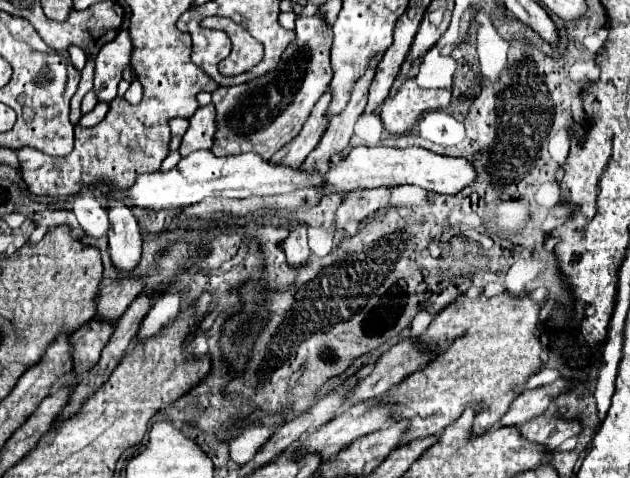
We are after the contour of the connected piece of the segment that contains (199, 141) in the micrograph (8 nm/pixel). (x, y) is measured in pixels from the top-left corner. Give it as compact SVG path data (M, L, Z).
M213 104L199 106L197 112L189 118L189 130L181 142L181 156L189 156L195 150L209 150L213 146L215 134L215 108Z

